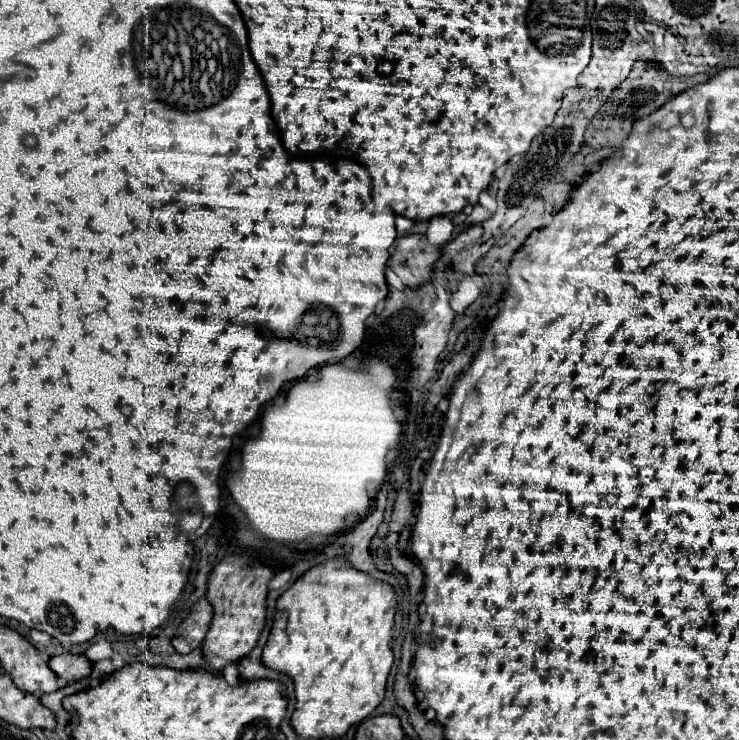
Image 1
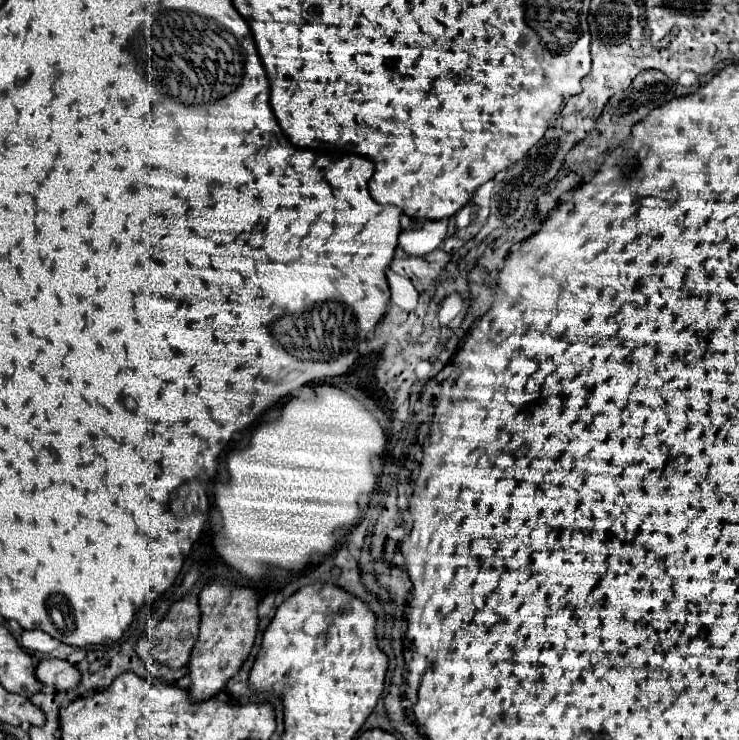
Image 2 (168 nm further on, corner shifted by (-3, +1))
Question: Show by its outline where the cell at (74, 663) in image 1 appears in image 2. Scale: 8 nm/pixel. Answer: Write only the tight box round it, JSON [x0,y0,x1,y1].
[34,658,80,690]

